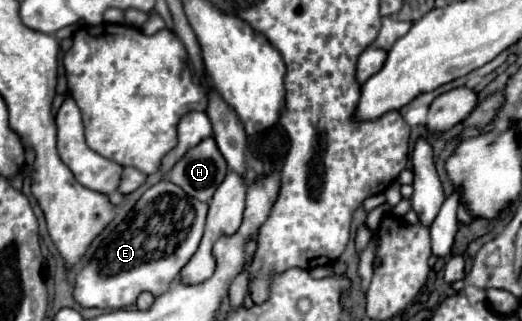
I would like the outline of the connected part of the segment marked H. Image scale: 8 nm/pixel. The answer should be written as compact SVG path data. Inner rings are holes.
M209 136L185 152L185 156L171 168L169 180L181 186L189 196L209 202L227 172L227 162L219 152L215 138Z

